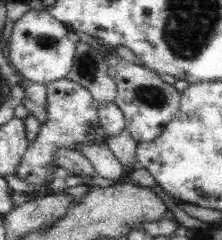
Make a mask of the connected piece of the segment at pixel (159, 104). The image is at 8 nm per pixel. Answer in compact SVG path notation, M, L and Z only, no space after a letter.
M113 50L105 61L116 70L114 77L117 85L116 105L123 113L126 130L137 142L149 143L155 140L178 111L180 92L174 85L165 83L155 71L125 61Z

